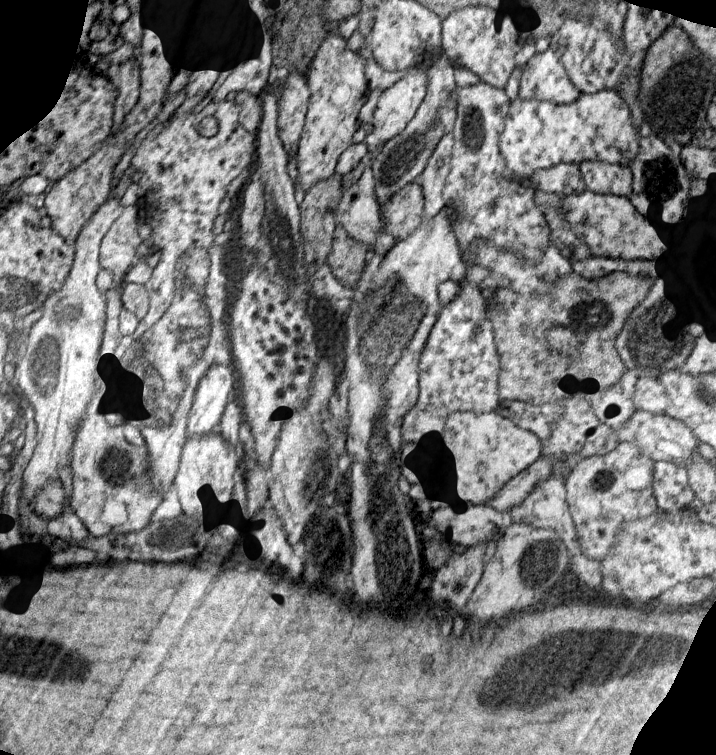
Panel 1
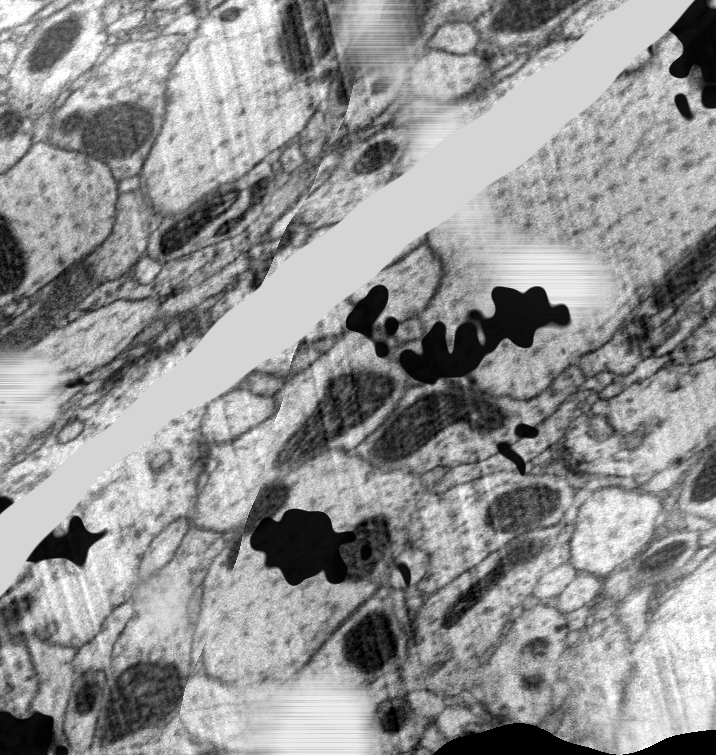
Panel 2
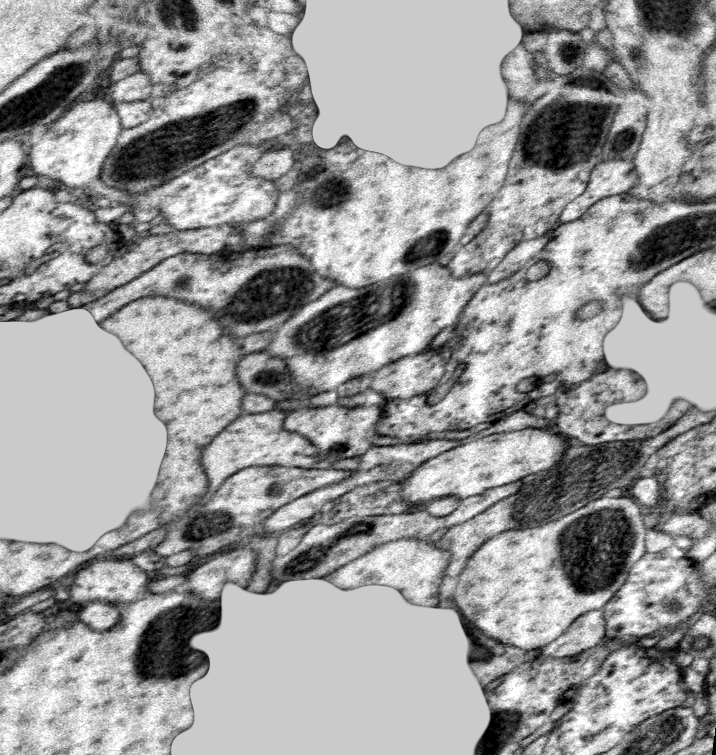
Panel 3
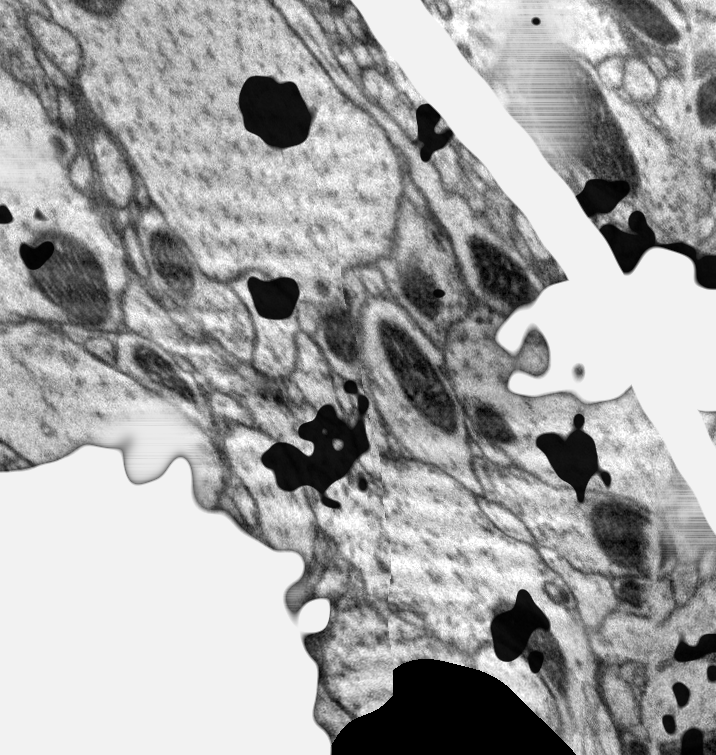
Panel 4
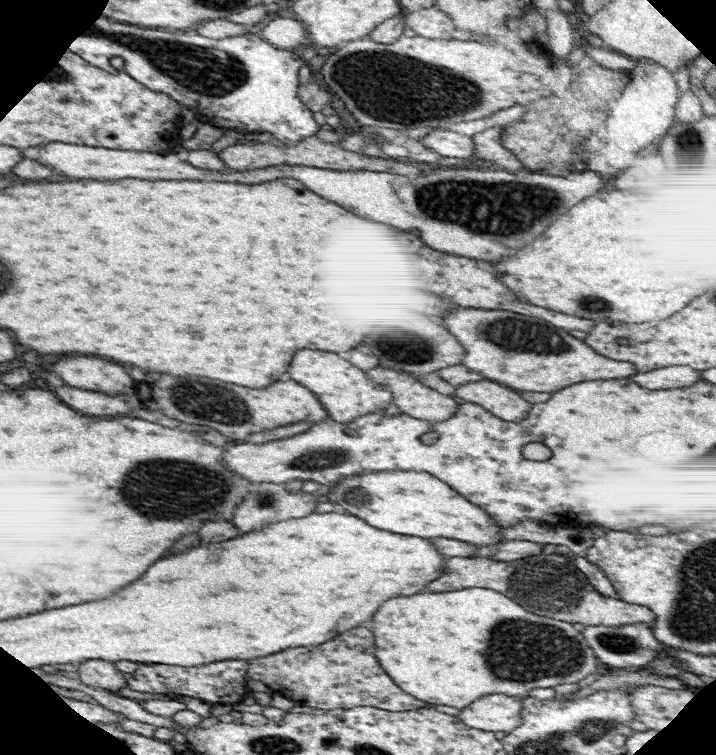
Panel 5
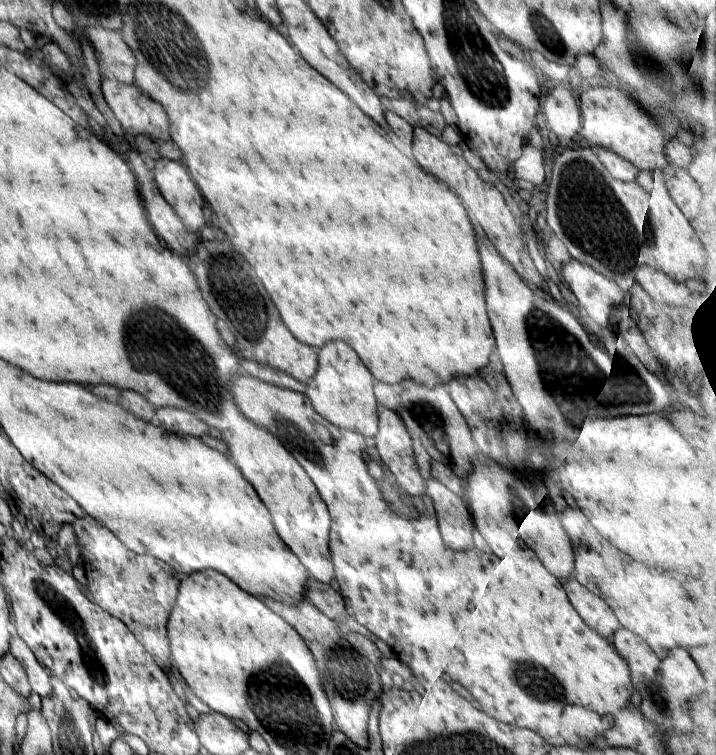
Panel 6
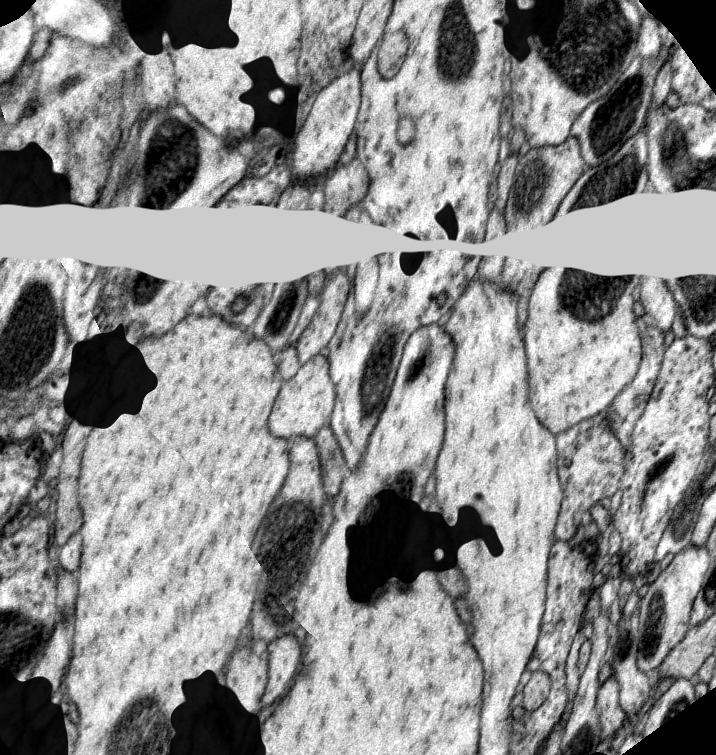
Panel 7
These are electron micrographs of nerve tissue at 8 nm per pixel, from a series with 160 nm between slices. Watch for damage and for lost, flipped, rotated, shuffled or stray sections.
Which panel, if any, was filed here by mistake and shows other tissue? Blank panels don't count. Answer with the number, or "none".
1

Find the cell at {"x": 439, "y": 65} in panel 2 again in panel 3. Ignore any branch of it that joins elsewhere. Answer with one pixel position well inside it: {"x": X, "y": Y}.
{"x": 116, "y": 581}

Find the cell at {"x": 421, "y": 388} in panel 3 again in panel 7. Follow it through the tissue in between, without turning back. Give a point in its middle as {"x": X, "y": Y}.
{"x": 346, "y": 185}

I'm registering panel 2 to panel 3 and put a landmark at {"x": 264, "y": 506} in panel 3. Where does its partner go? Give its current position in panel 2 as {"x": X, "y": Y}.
{"x": 322, "y": 197}

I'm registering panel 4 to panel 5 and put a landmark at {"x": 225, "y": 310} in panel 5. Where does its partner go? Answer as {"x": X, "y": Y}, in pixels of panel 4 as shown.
{"x": 255, "y": 207}

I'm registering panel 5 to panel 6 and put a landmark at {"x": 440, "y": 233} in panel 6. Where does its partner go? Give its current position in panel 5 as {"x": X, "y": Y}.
{"x": 305, "y": 206}

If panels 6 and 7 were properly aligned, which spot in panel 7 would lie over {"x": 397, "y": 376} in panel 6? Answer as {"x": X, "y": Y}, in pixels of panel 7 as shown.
{"x": 262, "y": 388}

